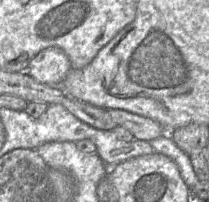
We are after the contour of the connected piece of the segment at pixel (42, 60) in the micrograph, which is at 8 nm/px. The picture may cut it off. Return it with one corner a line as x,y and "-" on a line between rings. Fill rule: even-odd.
52,46
33,57
26,72
40,83
60,86
71,69
67,54
61,48

